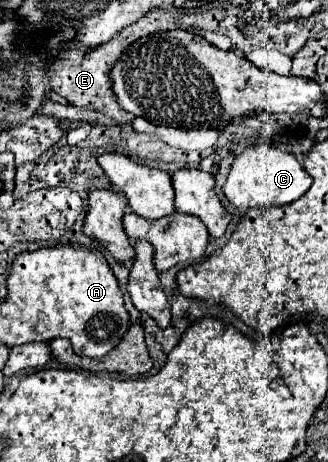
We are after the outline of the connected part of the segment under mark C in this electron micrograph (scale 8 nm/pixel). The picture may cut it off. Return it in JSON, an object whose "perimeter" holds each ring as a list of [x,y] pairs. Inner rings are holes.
{"perimeter":[[[256,144],[246,148],[240,156],[236,156],[232,170],[228,174],[228,180],[224,184],[224,194],[228,202],[242,212],[248,212],[250,208],[258,206],[284,206],[308,192],[312,184],[312,178],[306,174],[306,170],[298,164],[294,154],[282,152],[270,144]]]}

